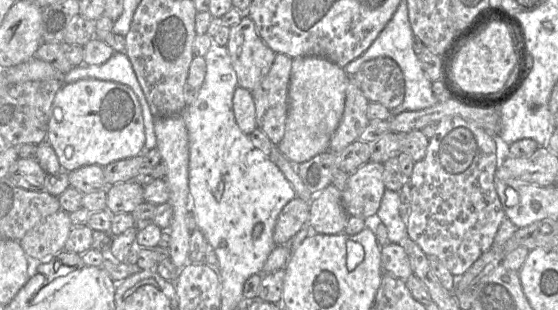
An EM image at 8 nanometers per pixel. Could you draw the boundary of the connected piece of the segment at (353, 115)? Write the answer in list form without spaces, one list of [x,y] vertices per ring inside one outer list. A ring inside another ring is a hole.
[[[348,77],[345,107],[341,121],[330,139],[330,151],[341,152],[359,139],[370,122],[367,117],[369,103],[354,78]]]

